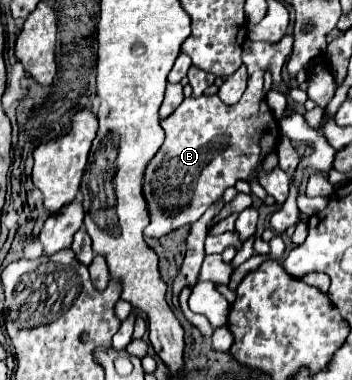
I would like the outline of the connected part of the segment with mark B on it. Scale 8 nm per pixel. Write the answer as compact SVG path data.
M255 71L249 77L249 85L241 97L239 103L235 105L225 105L217 95L201 95L201 97L187 97L183 103L167 117L161 121L161 127L165 129L167 137L153 161L149 163L145 171L145 185L143 193L149 205L149 215L151 221L145 227L145 237L163 237L183 225L195 223L205 209L217 201L227 187L233 187L237 179L247 179L253 169L259 169L259 183L265 187L265 191L275 197L277 205L283 205L287 195L289 195L289 179L287 175L277 167L271 173L261 171L261 161L269 151L275 149L279 141L279 127L275 117L271 115L267 103L265 103L265 93L263 93L263 71Z

